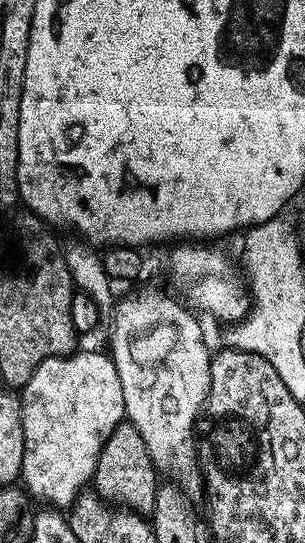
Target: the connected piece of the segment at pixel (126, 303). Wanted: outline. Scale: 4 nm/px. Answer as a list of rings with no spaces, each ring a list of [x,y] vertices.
[[[135,292],[124,300],[122,297],[117,304],[114,323],[109,328],[109,355],[117,366],[117,378],[121,378],[121,394],[125,394],[127,411],[126,423],[141,430],[141,438],[145,438],[145,450],[149,450],[149,458],[156,469],[162,475],[164,472],[167,475],[164,477],[178,484],[188,496],[198,498],[199,495],[204,495],[205,485],[199,467],[197,421],[207,400],[213,352],[212,349],[207,349],[207,344],[203,341],[200,317],[190,307],[176,300],[163,292]]]

